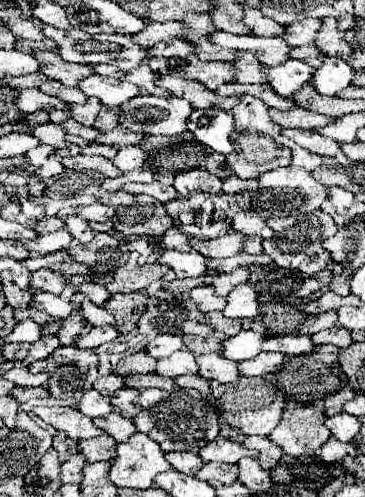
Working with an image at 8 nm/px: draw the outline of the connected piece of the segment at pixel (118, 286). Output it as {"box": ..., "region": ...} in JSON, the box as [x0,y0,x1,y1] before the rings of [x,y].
{"box":[107,257,167,293],"region":[[[129,257],[129,261],[117,267],[113,281],[107,285],[109,293],[135,293],[149,287],[153,281],[163,279],[167,267],[153,263],[153,265],[137,265],[137,259]]]}

